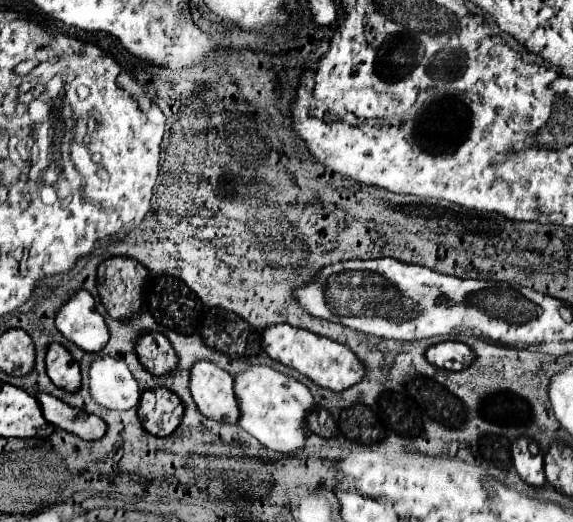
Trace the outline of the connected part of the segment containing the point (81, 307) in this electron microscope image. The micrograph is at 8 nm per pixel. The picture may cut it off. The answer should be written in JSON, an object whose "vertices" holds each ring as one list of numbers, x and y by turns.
{"vertices":[[77,291,57,313,57,329,79,349,99,353,109,341,105,319,95,309,95,299,87,291]]}

